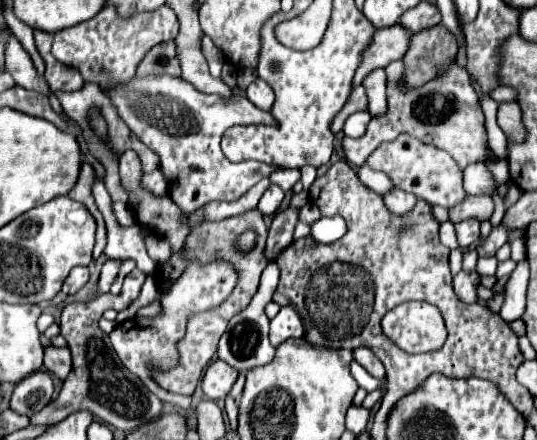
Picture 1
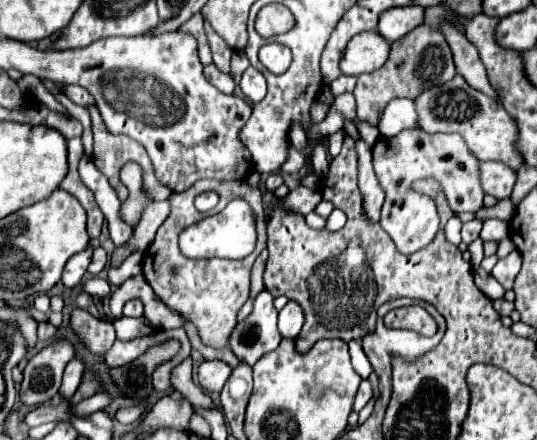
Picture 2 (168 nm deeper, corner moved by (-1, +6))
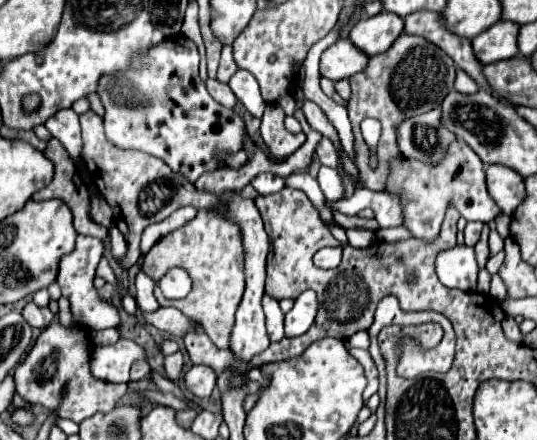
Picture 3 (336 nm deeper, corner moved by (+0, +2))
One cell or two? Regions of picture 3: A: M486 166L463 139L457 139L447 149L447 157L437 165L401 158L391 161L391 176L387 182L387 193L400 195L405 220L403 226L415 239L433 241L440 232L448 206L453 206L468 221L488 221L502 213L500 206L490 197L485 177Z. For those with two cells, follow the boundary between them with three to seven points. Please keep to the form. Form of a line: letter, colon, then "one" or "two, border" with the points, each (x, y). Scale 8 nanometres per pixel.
A: one

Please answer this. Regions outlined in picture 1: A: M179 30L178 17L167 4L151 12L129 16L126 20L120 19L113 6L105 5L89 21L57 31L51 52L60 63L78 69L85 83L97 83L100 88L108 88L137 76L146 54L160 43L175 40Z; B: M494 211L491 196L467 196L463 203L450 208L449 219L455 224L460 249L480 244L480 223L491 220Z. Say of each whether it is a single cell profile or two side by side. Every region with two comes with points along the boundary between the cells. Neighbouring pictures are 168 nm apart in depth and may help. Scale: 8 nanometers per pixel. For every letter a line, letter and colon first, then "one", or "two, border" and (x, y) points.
A: one
B: two, border (480, 222), (474, 218), (467, 218), (454, 223)

